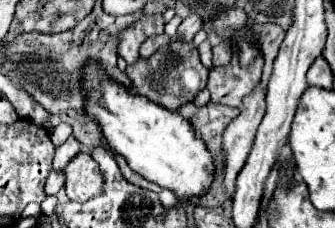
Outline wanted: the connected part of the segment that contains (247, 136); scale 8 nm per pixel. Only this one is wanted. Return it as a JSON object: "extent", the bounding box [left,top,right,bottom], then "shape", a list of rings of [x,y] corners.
{"extent":[224,83,266,191],"shape":[[[258,83],[256,89],[248,93],[248,97],[244,97],[240,115],[224,131],[224,185],[228,191],[234,191],[236,177],[244,167],[244,161],[248,159],[256,129],[264,117],[264,93],[266,89]]]}

